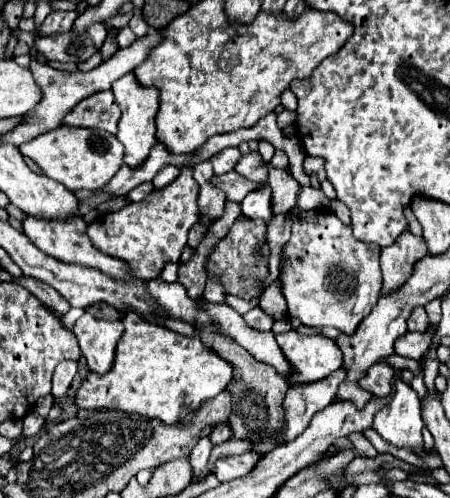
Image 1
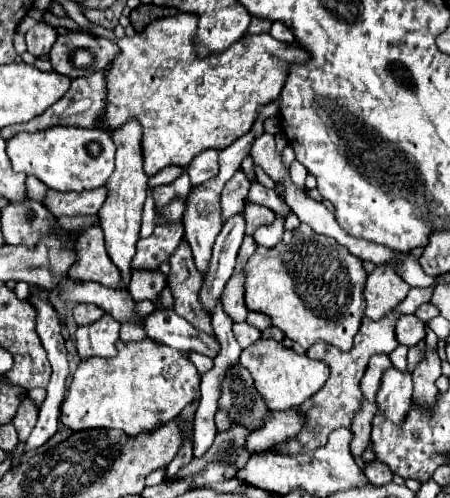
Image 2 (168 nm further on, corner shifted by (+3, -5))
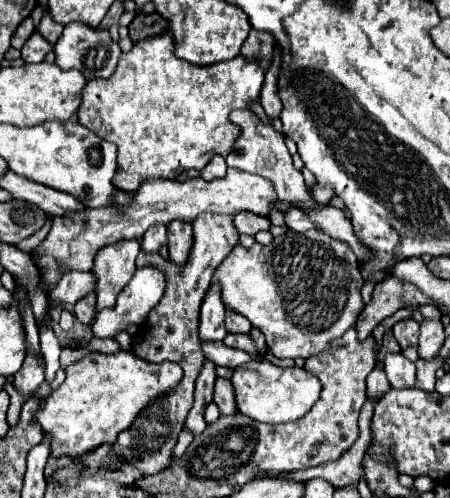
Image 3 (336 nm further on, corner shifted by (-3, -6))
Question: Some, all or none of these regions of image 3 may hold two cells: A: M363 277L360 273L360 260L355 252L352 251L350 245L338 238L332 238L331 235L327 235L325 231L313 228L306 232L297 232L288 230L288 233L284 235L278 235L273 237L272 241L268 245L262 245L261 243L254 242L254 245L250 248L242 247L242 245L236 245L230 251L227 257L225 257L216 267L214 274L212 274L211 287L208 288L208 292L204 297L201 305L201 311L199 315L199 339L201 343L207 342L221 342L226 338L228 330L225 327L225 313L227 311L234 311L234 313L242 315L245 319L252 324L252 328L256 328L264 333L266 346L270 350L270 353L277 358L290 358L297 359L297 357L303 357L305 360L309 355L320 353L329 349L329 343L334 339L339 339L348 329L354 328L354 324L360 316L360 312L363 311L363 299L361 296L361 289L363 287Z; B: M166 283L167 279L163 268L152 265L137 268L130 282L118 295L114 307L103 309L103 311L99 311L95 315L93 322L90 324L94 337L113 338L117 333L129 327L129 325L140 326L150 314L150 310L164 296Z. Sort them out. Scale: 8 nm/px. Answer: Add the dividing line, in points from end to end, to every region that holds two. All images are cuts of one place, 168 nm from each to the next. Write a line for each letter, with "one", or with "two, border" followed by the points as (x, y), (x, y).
A: two, border (211, 286), (218, 286), (220, 301), (226, 312)
B: one

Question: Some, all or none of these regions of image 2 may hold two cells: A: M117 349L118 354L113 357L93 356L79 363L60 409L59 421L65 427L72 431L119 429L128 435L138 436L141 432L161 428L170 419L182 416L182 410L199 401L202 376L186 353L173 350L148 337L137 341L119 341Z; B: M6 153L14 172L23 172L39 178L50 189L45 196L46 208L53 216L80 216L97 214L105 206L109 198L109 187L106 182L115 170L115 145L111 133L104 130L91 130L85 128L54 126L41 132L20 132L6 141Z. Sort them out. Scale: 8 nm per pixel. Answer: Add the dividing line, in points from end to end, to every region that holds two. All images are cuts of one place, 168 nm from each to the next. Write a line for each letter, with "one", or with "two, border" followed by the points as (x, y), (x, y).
A: one
B: two, border (104, 186), (100, 185), (97, 188), (80, 192), (50, 189)

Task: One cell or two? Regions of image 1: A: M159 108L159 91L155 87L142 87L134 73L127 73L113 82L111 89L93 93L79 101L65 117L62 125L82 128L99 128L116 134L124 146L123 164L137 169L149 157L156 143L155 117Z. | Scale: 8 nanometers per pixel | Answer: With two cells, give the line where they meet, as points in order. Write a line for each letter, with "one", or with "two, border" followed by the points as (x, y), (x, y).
A: two, border (111, 89), (114, 100), (120, 110), (116, 134)

